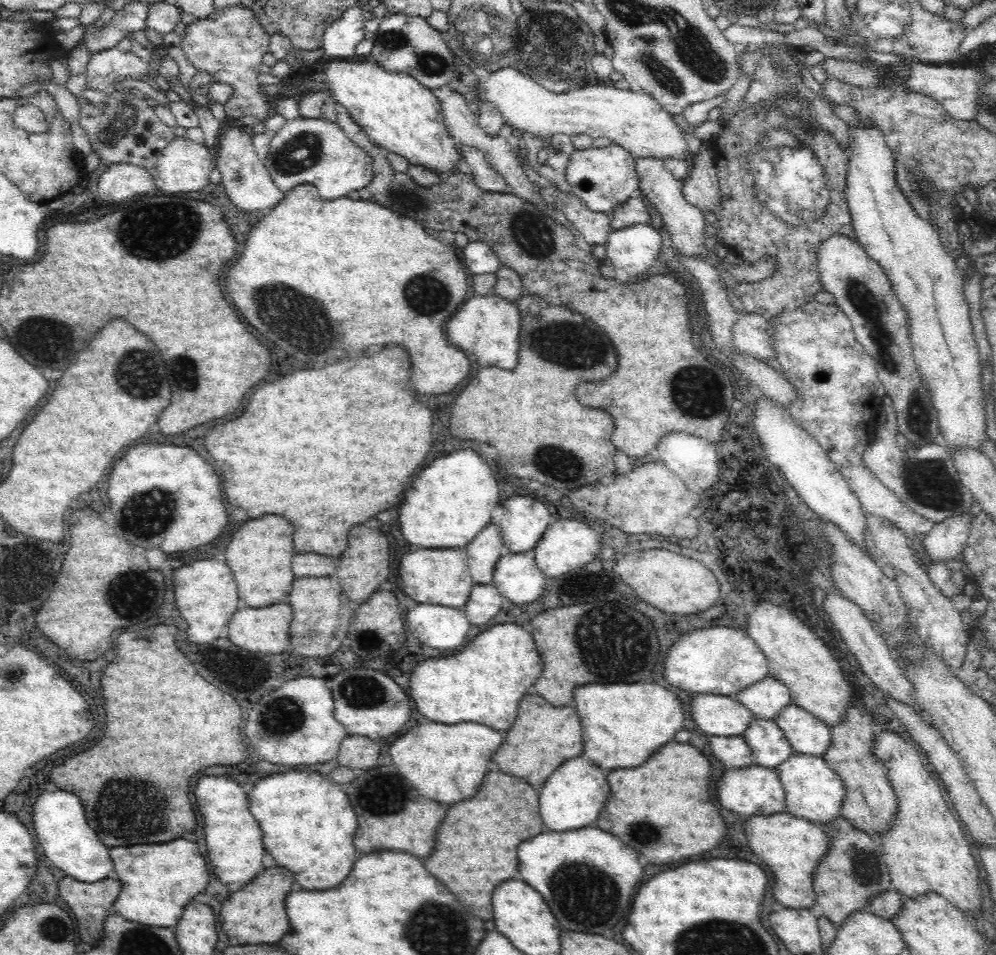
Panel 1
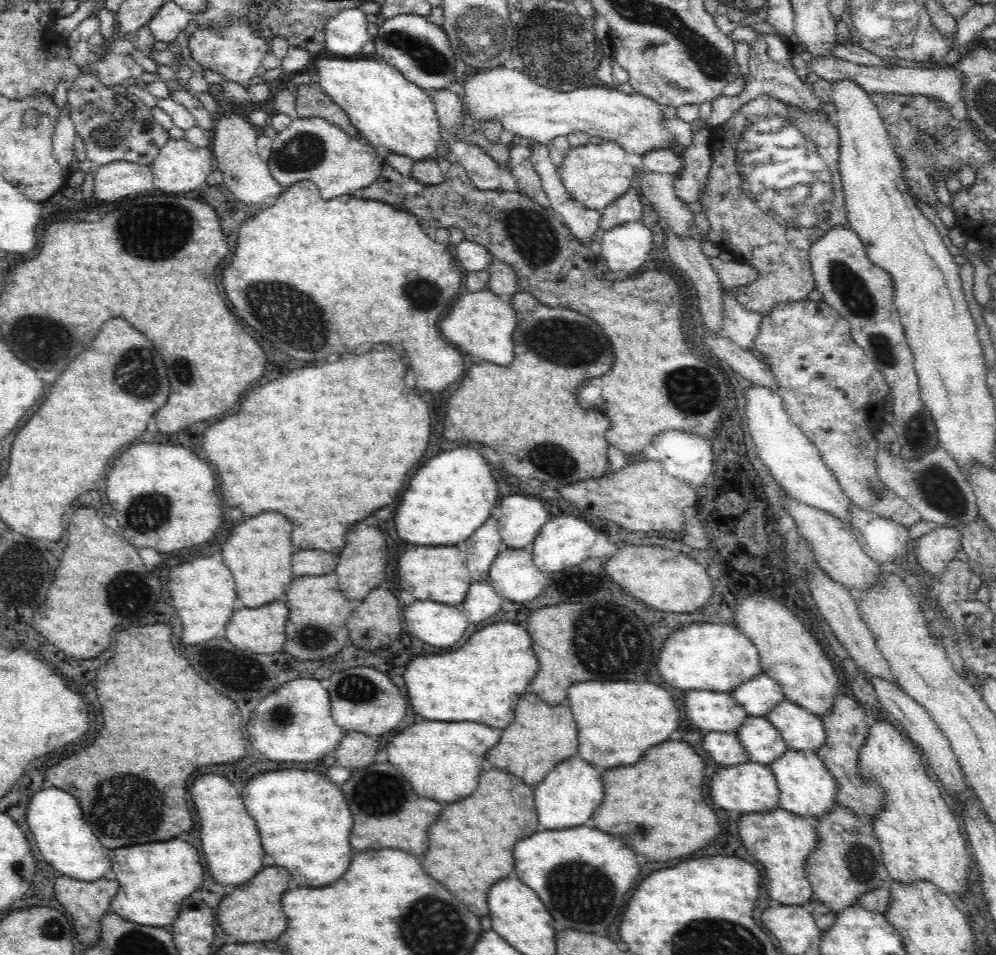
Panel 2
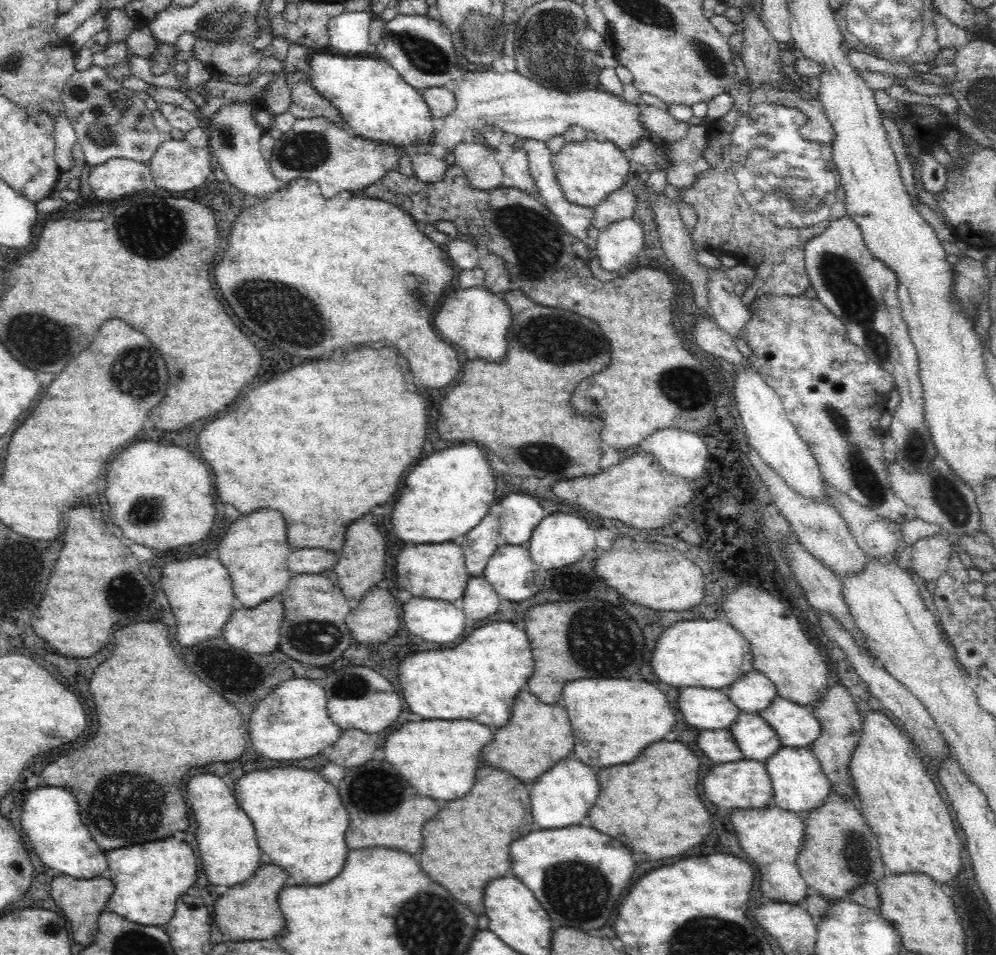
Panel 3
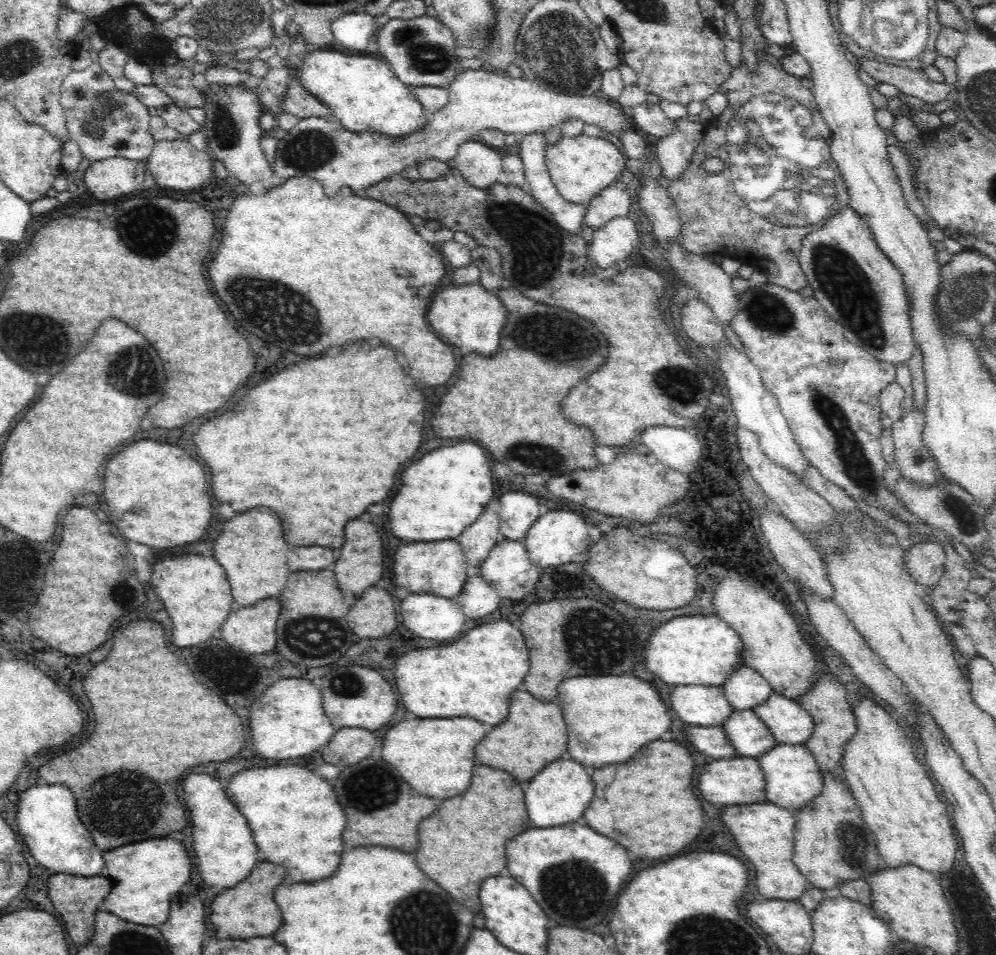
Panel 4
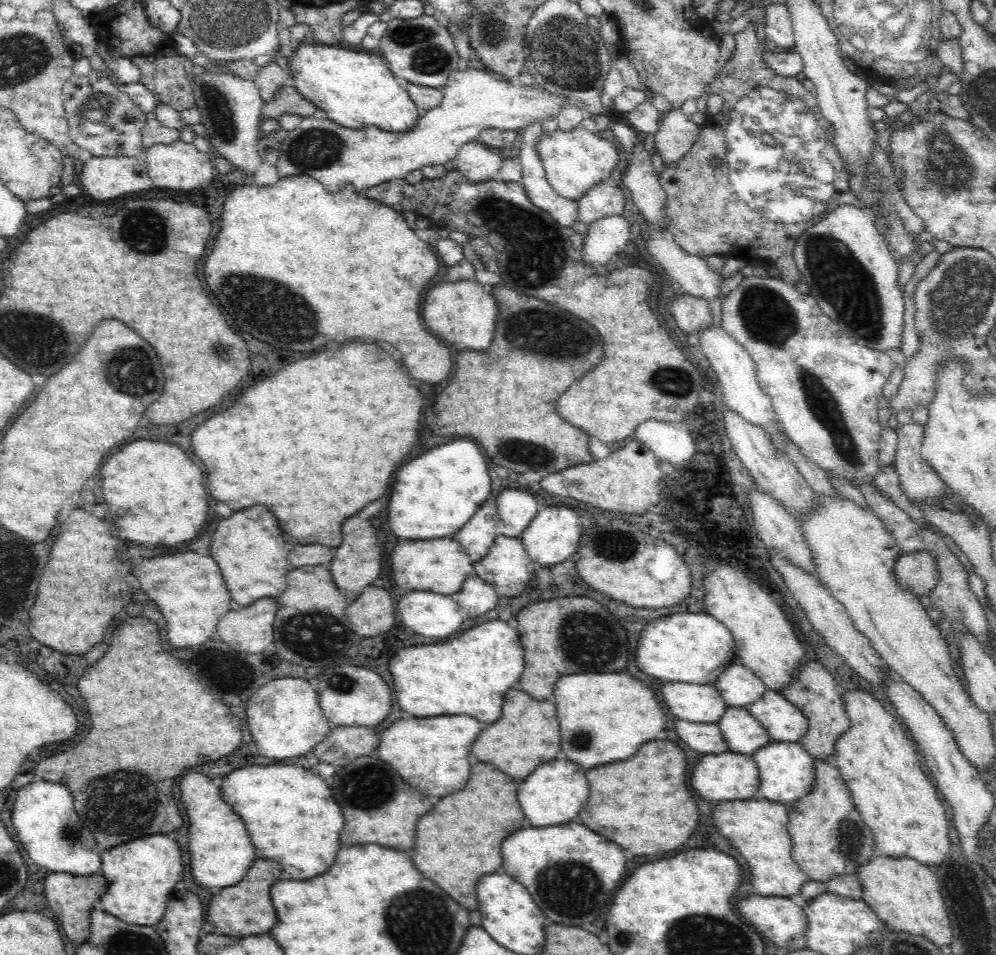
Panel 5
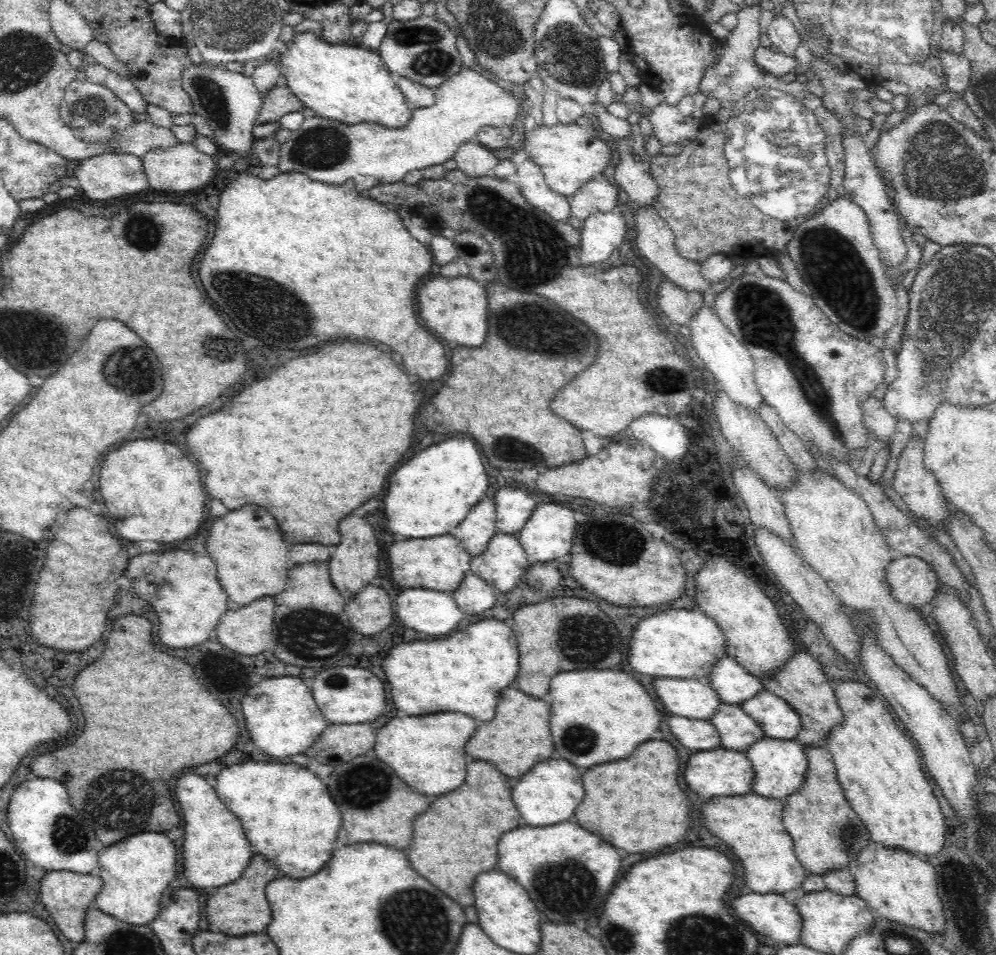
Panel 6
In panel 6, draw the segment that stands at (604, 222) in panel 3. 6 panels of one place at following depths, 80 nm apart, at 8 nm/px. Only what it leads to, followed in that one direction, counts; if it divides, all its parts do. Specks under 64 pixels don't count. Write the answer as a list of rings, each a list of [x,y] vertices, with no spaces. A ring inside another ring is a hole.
[[[594,178],[594,180],[584,182],[569,197],[570,214],[582,221],[596,210],[613,211],[618,202],[618,190],[618,186],[606,178],[603,180]]]

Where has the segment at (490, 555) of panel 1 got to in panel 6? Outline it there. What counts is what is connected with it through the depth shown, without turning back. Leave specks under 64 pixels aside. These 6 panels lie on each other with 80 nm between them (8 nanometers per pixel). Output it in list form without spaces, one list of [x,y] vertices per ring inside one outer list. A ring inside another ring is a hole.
[[[486,495],[474,506],[453,534],[470,556],[482,554],[497,532],[495,529],[495,505]]]

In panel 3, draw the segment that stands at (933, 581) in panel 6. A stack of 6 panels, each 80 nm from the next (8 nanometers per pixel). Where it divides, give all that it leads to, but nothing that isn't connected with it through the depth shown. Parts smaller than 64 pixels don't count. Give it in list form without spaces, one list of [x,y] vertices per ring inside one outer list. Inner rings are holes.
[[[944,535],[925,537],[912,545],[911,570],[923,581],[937,580],[945,574],[953,546]]]

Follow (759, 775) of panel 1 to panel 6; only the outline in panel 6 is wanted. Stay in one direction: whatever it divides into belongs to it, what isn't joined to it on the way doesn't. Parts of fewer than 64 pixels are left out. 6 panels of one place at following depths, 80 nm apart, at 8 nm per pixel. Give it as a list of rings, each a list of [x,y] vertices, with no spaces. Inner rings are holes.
[[[722,746],[708,750],[708,752],[696,752],[688,758],[684,780],[690,790],[702,792],[706,798],[741,796],[752,792],[752,763],[744,752],[728,750]]]

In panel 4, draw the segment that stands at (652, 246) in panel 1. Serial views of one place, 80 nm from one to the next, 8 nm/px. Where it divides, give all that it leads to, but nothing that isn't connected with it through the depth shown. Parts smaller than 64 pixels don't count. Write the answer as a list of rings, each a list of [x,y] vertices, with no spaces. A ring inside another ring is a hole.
[[[629,217],[613,218],[594,228],[588,250],[588,260],[600,268],[608,268],[612,262],[624,260],[636,242],[636,224]]]

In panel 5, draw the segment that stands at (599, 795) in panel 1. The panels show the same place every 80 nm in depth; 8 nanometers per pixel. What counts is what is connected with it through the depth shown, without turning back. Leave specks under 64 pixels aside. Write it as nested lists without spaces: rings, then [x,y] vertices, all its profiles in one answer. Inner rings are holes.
[[[554,760],[552,764],[546,762],[537,768],[538,770],[534,770],[518,788],[518,802],[528,822],[536,828],[542,828],[542,826],[554,826],[572,820],[588,800],[586,770],[582,770],[578,764],[570,760],[562,760],[562,762]]]

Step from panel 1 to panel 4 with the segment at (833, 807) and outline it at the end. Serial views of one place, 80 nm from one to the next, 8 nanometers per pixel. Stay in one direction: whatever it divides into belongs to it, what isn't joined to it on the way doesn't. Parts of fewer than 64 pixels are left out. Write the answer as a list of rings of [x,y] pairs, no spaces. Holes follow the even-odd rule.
[[[775,744],[756,758],[764,773],[764,800],[795,812],[818,797],[822,790],[822,770],[814,755],[802,745]]]

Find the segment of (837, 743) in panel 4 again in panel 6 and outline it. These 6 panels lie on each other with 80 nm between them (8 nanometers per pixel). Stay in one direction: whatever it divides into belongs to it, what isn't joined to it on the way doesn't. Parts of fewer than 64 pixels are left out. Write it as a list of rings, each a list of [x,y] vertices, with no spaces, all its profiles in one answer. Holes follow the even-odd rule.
[[[794,650],[794,654],[784,662],[780,668],[774,668],[774,674],[769,678],[756,676],[760,684],[770,692],[784,699],[798,713],[800,728],[798,734],[792,738],[794,742],[803,746],[824,745],[826,734],[842,722],[842,711],[836,702],[836,696],[831,686],[830,678],[824,675],[821,664],[812,657],[808,650]]]

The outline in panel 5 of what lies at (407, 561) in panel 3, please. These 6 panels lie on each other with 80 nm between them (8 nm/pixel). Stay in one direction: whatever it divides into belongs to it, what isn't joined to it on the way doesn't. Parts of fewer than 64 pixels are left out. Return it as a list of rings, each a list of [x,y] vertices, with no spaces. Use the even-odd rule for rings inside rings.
[[[444,537],[434,542],[404,542],[398,544],[390,554],[392,580],[406,590],[428,590],[436,594],[451,595],[461,589],[473,562],[454,538]]]

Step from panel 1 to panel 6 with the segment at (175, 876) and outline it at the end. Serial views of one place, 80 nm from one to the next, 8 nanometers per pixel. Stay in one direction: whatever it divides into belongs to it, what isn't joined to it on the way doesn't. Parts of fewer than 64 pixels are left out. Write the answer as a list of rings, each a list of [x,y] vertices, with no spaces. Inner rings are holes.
[[[136,834],[100,852],[97,868],[100,868],[96,872],[102,879],[101,891],[94,896],[98,908],[128,924],[148,925],[158,916],[162,890],[174,880],[176,850],[162,834]]]

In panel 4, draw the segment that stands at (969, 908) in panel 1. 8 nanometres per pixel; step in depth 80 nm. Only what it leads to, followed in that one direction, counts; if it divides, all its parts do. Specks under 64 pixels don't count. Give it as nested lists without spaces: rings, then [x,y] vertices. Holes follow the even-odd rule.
[[[860,698],[856,700],[852,706],[852,714],[856,720],[856,733],[853,738],[842,748],[841,767],[843,768],[842,776],[844,782],[847,784],[848,789],[851,791],[852,796],[855,798],[855,804],[860,809],[861,817],[865,820],[865,823],[870,827],[870,830],[874,832],[875,840],[877,843],[877,852],[882,858],[882,863],[892,869],[902,867],[903,865],[915,865],[921,870],[927,872],[948,872],[952,868],[956,858],[956,838],[952,836],[952,820],[948,818],[948,812],[946,806],[938,800],[938,794],[934,789],[932,780],[926,775],[926,771],[922,767],[922,764],[918,762],[914,755],[914,748],[912,744],[915,741],[910,733],[904,733],[904,725],[900,720],[894,718],[894,715],[888,714],[881,706],[872,702],[869,698]]]

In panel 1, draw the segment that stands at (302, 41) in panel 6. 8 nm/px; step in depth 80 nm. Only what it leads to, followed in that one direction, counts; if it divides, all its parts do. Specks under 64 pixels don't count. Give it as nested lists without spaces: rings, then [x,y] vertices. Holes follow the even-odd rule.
[[[330,61],[322,67],[321,79],[327,83],[327,92],[332,98],[344,106],[354,122],[358,123],[368,135],[368,139],[375,145],[397,156],[406,158],[411,165],[423,166],[443,176],[452,175],[461,169],[461,154],[457,150],[456,143],[446,130],[442,121],[442,109],[440,101],[429,88],[421,85],[406,73],[394,73],[386,70],[374,61]]]

